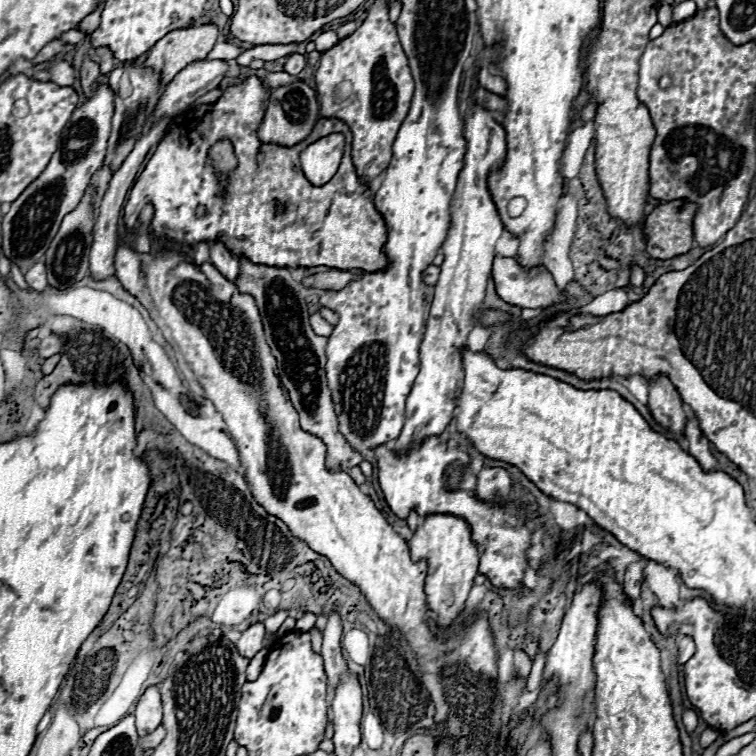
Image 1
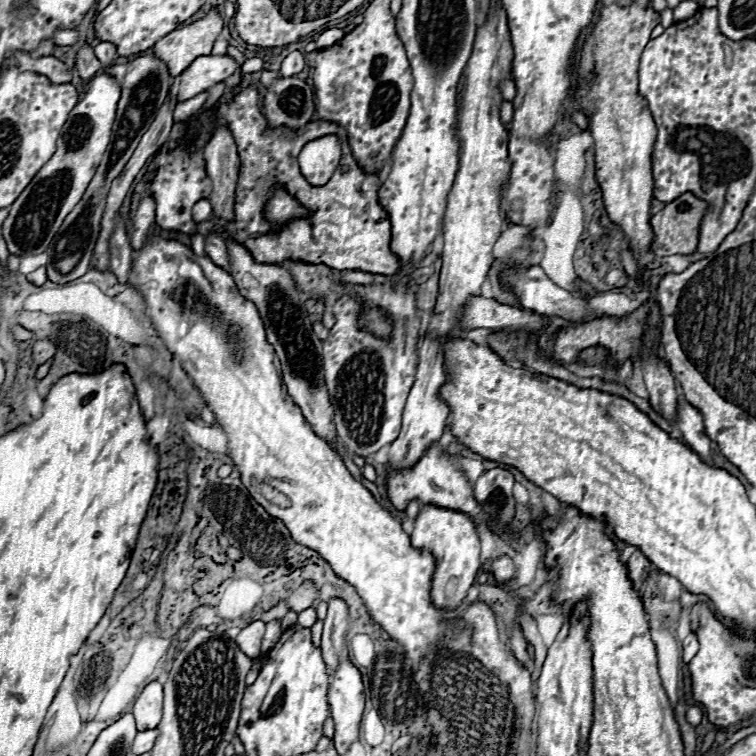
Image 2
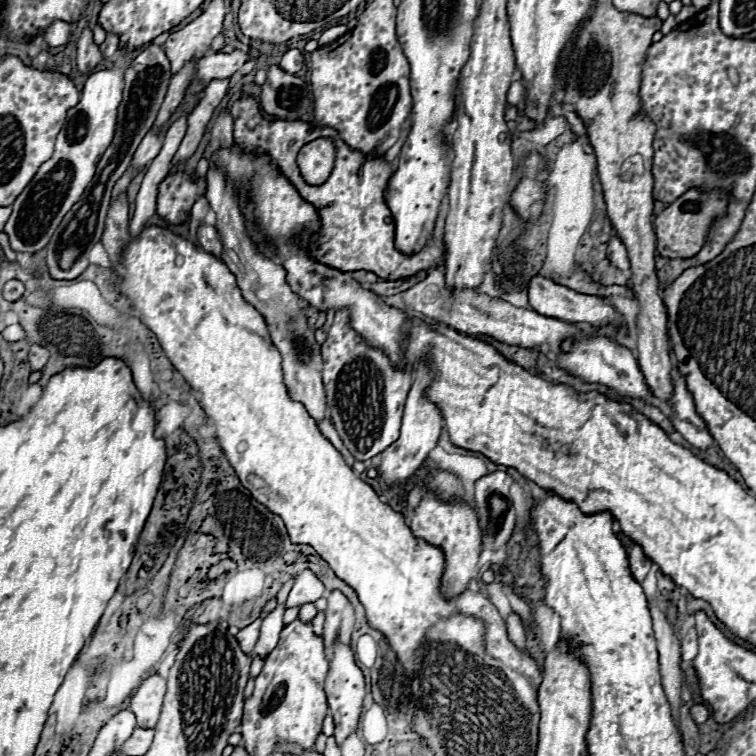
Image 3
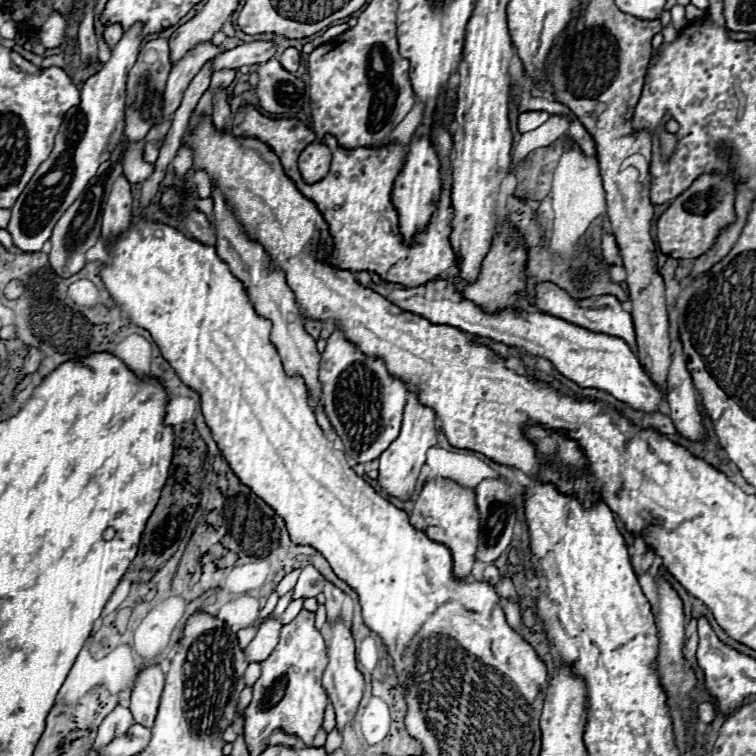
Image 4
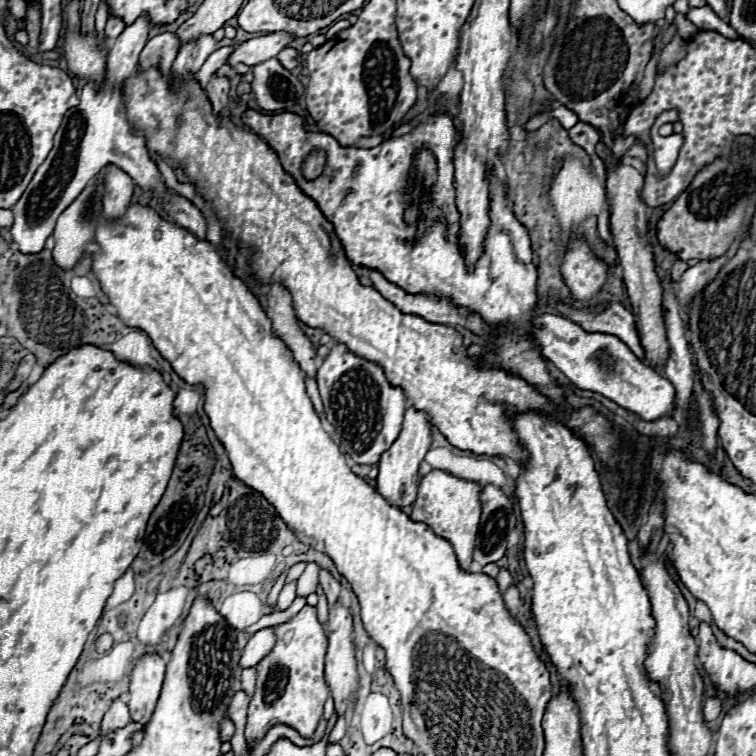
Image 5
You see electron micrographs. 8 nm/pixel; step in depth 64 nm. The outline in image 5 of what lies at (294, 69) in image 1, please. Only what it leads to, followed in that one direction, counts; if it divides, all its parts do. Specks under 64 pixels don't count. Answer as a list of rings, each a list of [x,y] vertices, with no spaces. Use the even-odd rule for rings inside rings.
[[[284,48],[276,58],[280,60],[280,64],[284,64],[284,68],[288,68],[288,70],[292,70],[292,68],[296,68],[298,66],[298,62],[296,62],[296,56],[298,56],[298,52],[294,50],[294,48]]]

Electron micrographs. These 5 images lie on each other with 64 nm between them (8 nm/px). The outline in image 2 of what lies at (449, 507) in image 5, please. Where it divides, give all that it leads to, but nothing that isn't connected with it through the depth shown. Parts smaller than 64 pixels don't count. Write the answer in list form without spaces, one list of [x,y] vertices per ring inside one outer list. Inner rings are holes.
[[[424,506],[414,522],[414,532],[410,540],[416,550],[428,550],[436,560],[436,568],[430,584],[432,604],[446,612],[454,612],[464,602],[466,592],[474,584],[476,572],[480,568],[480,538],[478,538],[476,524],[472,522],[470,516],[462,512]]]

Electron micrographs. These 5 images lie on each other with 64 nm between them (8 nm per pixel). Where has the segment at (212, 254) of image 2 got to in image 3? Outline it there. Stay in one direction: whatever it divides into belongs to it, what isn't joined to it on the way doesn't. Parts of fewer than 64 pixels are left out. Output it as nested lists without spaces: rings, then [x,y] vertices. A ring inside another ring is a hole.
[[[200,224],[200,226],[198,226],[198,242],[200,242],[200,246],[202,246],[206,252],[214,254],[216,258],[222,256],[222,242],[220,242],[220,236],[218,236],[218,232],[216,232],[214,226]]]

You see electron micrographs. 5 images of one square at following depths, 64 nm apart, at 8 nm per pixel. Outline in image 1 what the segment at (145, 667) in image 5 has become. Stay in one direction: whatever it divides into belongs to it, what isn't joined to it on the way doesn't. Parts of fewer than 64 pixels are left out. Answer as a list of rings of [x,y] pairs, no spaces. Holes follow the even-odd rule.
[[[150,686],[140,702],[136,704],[134,710],[136,716],[136,726],[138,726],[138,734],[144,738],[150,732],[154,732],[160,724],[162,724],[162,700],[160,700],[160,692],[156,690],[156,686]]]

